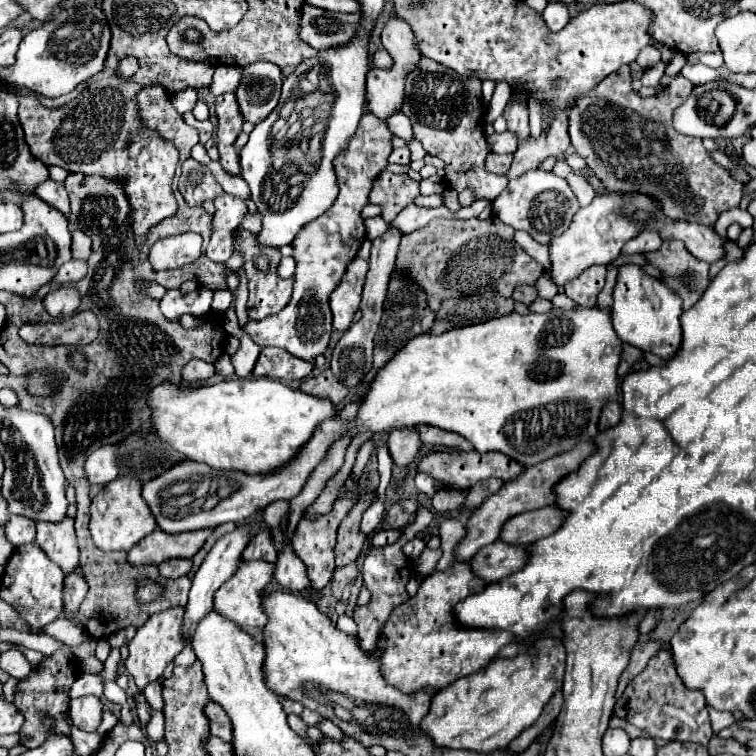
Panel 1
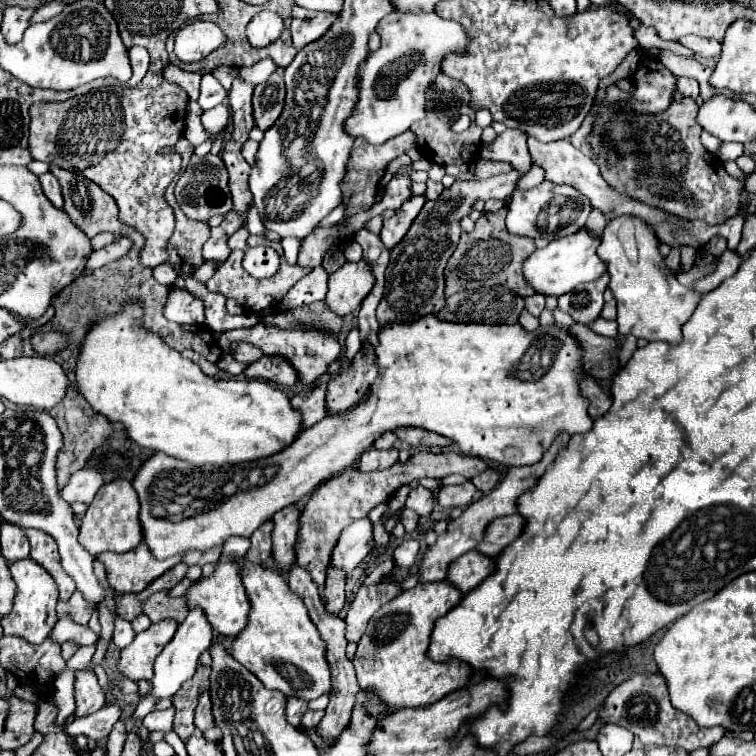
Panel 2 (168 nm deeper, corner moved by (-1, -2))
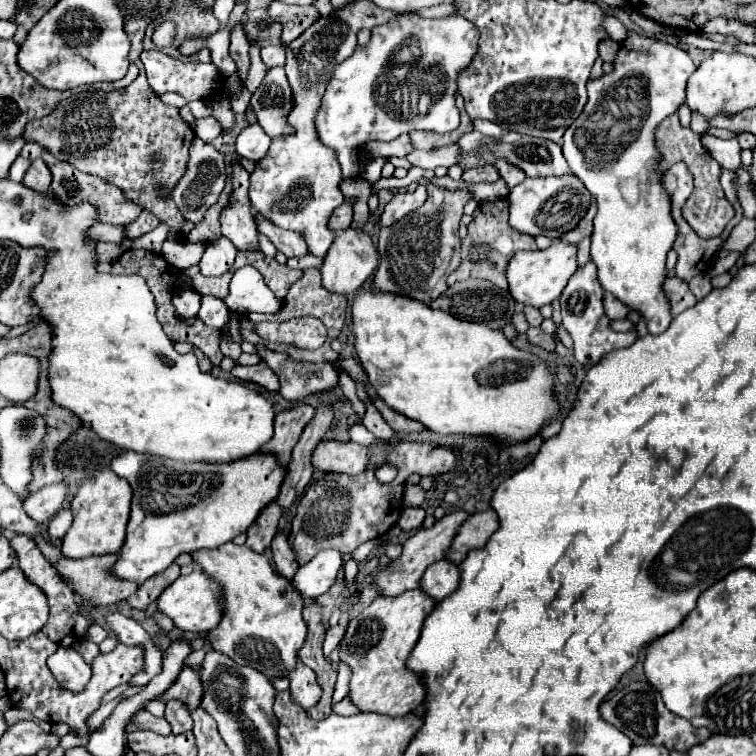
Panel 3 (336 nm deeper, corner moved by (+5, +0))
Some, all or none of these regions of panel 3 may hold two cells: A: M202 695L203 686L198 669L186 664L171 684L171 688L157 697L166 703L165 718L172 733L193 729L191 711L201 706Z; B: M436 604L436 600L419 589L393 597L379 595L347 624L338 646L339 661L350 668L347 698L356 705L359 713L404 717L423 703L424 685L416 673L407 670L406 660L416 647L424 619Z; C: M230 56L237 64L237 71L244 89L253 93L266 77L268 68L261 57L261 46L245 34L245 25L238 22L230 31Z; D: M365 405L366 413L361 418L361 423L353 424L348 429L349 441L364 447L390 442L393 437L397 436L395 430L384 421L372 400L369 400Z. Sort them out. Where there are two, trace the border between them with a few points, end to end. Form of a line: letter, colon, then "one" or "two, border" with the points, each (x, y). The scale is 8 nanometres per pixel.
A: two, border (165, 702), (169, 699), (181, 700), (190, 711)
B: one
C: two, border (251, 40), (248, 49), (250, 63), (244, 83)
D: two, border (360, 423), (371, 433), (386, 441)

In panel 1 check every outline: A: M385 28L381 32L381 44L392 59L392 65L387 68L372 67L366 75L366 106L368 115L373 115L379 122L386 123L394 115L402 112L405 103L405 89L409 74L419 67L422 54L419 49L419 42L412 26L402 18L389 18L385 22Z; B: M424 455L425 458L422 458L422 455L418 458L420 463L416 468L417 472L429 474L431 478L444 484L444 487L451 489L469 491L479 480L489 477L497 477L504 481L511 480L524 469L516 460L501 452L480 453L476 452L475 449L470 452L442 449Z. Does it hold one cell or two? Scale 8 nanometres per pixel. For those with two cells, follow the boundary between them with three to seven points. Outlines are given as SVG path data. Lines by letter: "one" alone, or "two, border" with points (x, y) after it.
A: one
B: one

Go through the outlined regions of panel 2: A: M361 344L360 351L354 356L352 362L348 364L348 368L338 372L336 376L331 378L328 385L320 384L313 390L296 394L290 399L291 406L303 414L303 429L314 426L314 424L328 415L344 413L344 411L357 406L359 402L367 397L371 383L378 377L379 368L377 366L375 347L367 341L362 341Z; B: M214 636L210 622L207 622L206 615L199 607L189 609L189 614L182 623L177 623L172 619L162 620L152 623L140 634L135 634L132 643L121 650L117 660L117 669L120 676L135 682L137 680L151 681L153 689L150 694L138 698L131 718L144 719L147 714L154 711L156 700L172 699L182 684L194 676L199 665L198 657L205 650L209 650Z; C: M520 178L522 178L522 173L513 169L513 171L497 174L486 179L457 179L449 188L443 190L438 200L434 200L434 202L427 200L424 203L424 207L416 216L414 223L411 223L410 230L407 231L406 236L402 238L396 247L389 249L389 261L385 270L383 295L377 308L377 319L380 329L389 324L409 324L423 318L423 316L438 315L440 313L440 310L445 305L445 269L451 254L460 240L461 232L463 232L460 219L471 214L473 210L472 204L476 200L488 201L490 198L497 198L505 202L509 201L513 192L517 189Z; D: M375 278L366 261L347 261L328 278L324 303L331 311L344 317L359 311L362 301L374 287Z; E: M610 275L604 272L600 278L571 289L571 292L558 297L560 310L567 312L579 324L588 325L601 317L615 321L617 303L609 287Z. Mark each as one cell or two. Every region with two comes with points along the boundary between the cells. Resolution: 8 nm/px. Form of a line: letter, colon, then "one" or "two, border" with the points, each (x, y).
A: two, border (327, 385), (324, 402), (329, 414)
B: two, border (179, 623), (173, 635), (153, 661), (151, 680)
C: one
D: one
E: two, border (608, 286), (602, 296), (603, 305), (599, 313), (600, 316)

